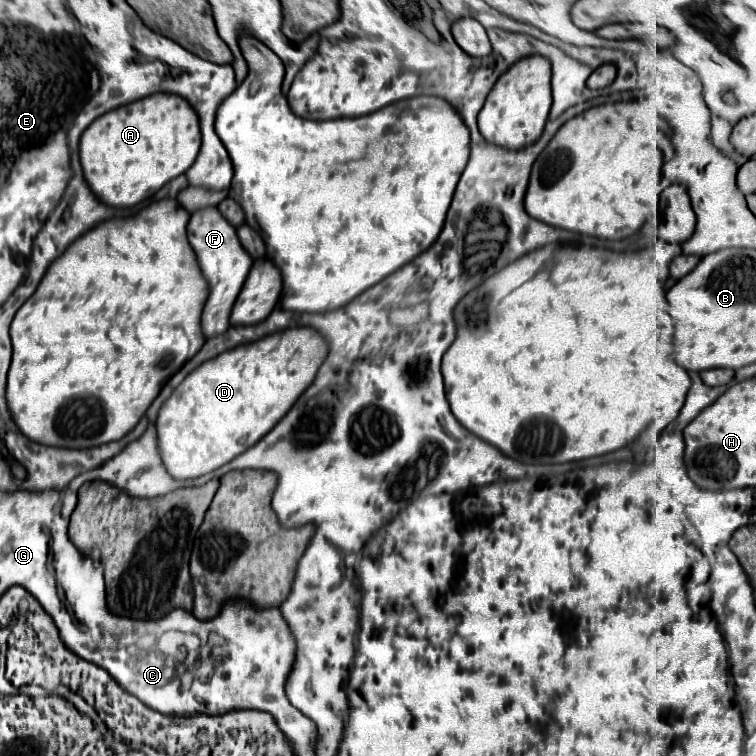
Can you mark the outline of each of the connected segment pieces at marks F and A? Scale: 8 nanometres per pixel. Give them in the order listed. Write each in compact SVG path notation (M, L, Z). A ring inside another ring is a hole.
M208 206L208 208L196 210L192 214L190 224L188 224L188 240L198 256L198 264L202 268L204 278L210 284L210 296L208 296L204 312L202 312L202 330L204 330L206 338L212 338L220 332L226 332L226 328L230 326L230 322L228 322L230 310L250 272L252 258L242 248L242 244L236 236L236 228L220 214L220 210L216 206Z
M154 94L140 98L132 104L120 106L104 116L96 118L80 140L80 164L84 168L84 178L88 180L92 192L110 206L134 206L150 196L154 196L168 180L184 174L196 160L200 150L200 120L194 108L178 94Z

